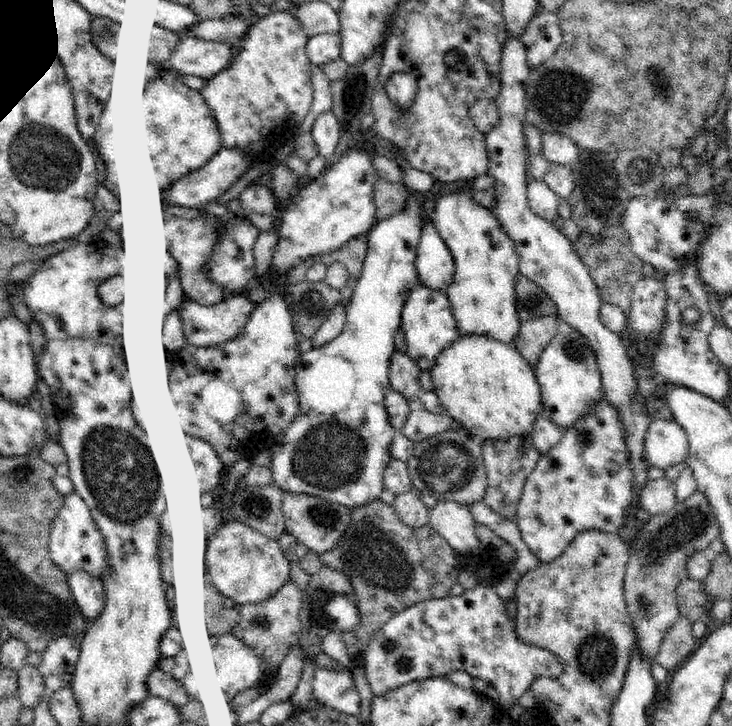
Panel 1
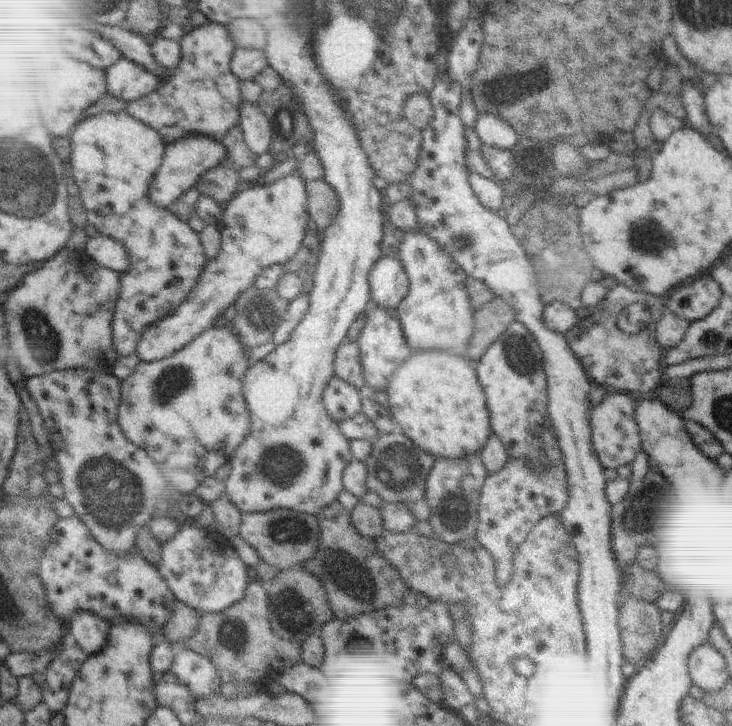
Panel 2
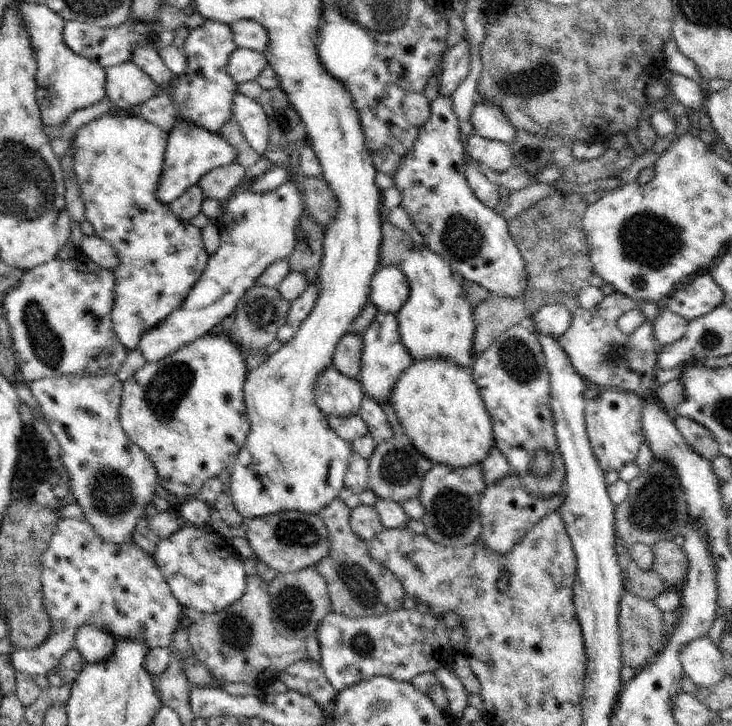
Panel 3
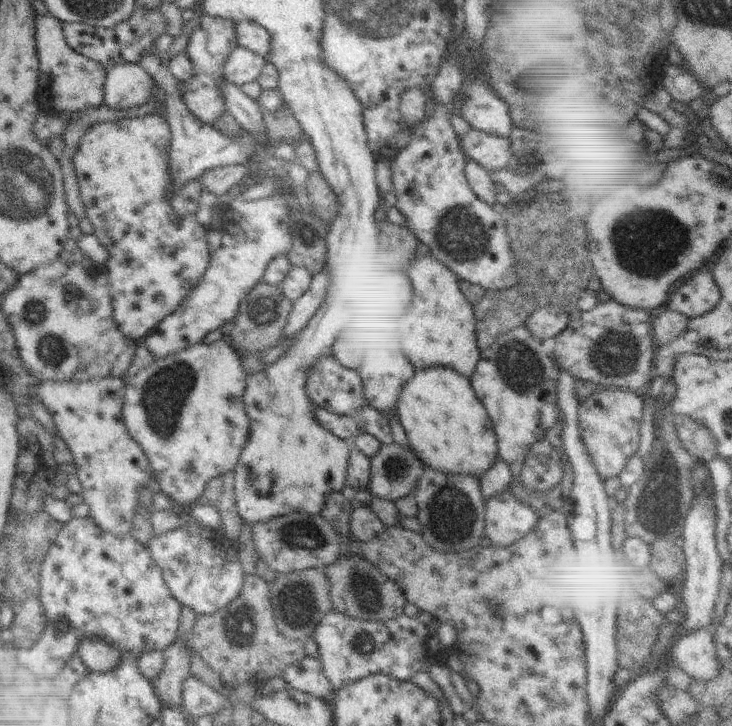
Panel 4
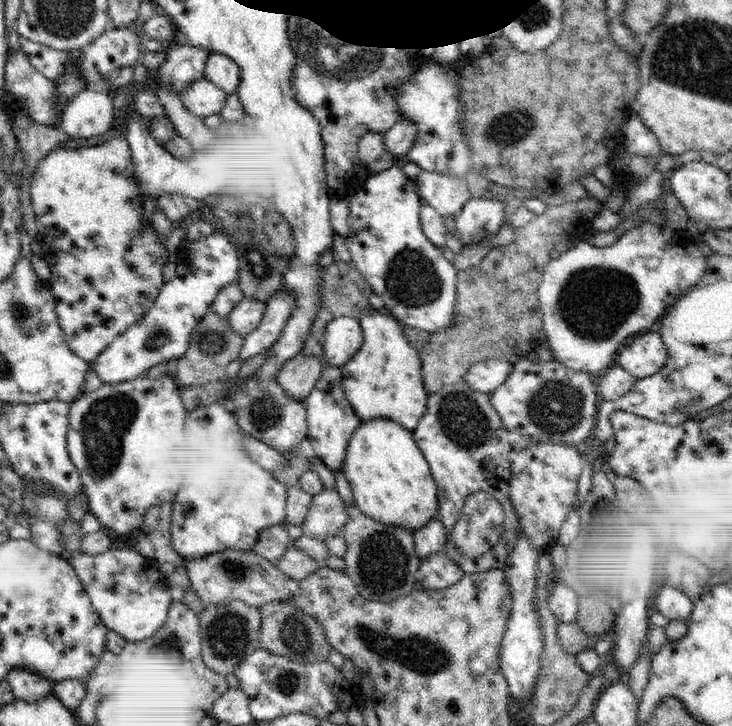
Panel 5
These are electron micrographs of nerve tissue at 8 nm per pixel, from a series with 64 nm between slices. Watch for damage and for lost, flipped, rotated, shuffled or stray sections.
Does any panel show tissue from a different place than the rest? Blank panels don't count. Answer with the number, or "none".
none

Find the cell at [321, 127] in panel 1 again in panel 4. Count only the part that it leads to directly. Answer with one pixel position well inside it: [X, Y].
[245, 110]

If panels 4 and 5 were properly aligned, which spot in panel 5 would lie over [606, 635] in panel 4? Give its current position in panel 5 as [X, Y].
[530, 690]

